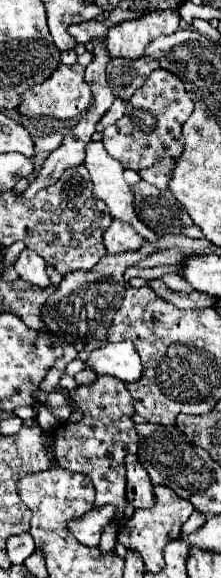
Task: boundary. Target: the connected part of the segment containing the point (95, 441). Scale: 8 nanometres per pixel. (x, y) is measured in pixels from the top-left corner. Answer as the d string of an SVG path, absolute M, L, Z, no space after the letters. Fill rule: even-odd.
M100 377L98 379L98 393L96 383L94 385L80 385L76 391L70 393L70 397L80 405L84 419L68 425L60 423L54 429L54 453L60 467L70 471L86 473L96 489L96 501L94 507L102 505L114 505L118 509L118 517L114 517L114 525L106 525L102 529L100 545L102 553L114 553L116 547L116 527L126 511L126 471L124 471L124 457L128 453L138 451L138 435L134 431L134 405L130 393L124 389L124 383L112 377ZM106 389L118 389L114 393L106 393Z

